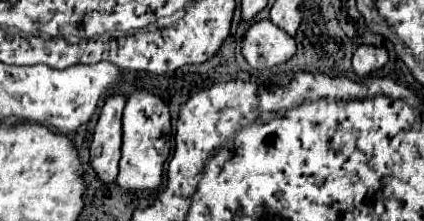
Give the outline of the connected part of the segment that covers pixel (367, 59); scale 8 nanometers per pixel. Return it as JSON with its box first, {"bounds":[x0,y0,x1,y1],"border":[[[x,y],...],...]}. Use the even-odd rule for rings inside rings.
{"bounds":[352,45,388,77],"border":[[[360,45],[354,51],[352,57],[352,67],[356,71],[356,75],[366,77],[370,71],[384,67],[384,63],[388,61],[388,53],[384,47],[374,47],[374,45]]]}

